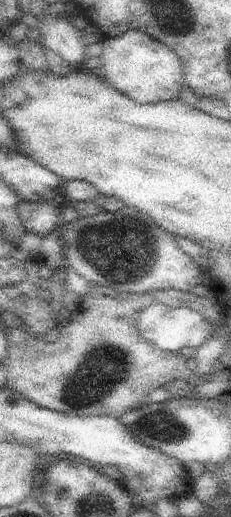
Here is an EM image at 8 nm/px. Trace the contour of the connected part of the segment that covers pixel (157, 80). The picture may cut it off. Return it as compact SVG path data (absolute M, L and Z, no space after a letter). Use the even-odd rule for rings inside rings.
M129 30L116 37L106 37L101 66L96 73L135 102L155 104L179 98L186 85L185 71L177 54L141 30Z

